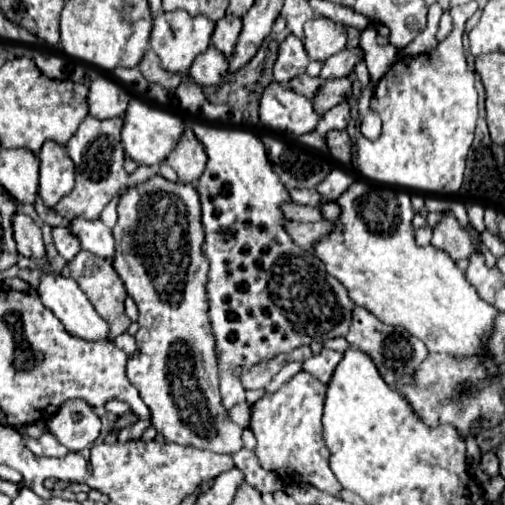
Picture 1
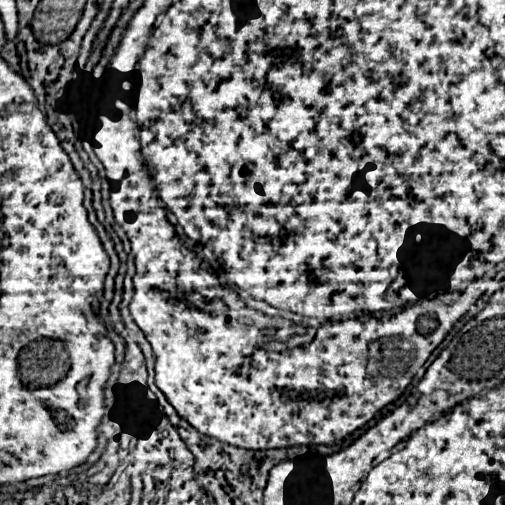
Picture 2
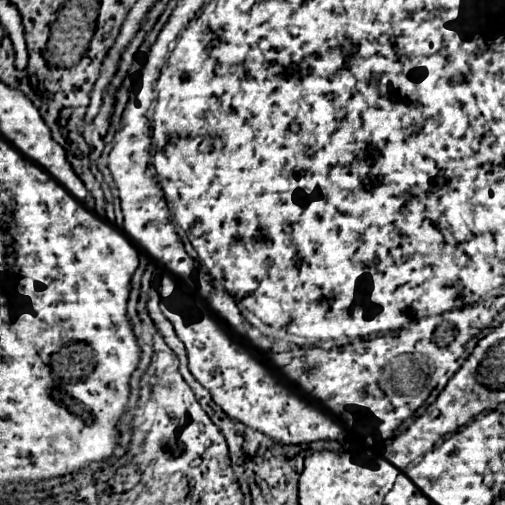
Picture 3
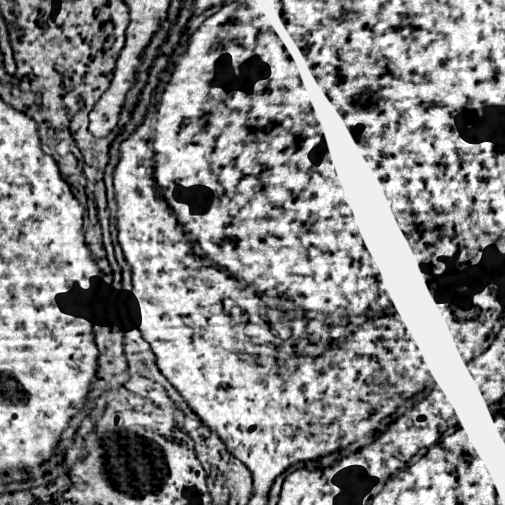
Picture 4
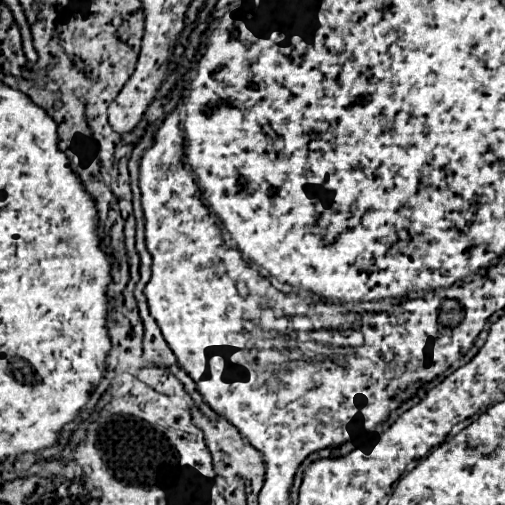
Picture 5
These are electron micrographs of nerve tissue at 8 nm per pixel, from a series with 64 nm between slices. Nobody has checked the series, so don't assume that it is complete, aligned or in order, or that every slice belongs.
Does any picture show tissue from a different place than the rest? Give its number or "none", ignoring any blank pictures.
1

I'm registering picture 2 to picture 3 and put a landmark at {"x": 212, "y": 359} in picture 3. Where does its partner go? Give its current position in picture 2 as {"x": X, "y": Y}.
{"x": 177, "y": 367}

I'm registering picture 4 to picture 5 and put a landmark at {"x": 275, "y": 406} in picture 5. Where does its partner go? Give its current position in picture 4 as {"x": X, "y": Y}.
{"x": 261, "y": 414}

